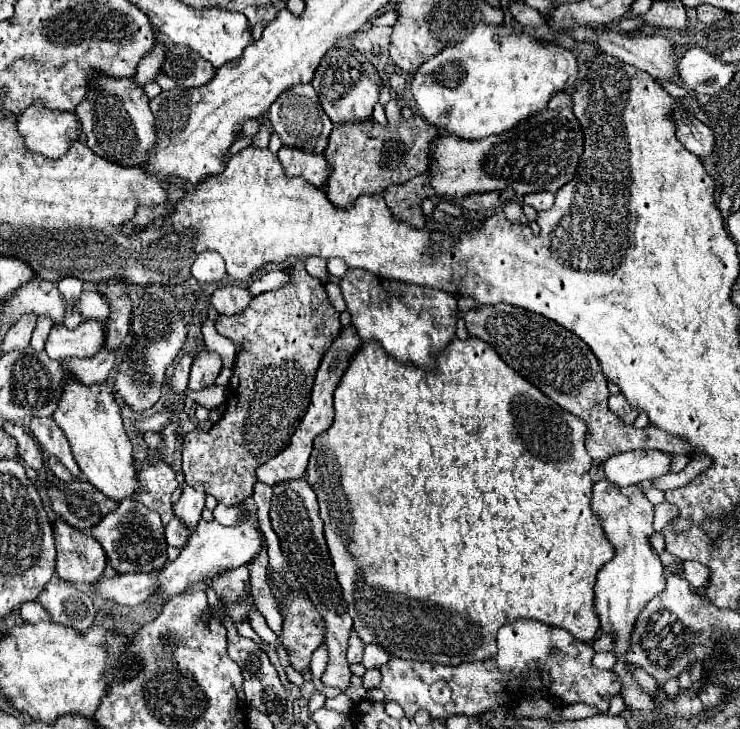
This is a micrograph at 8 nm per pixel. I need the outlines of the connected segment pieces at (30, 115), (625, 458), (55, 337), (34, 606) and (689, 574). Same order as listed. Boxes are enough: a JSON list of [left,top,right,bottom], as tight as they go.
[[17,106,81,158],[603,450,669,486],[45,320,105,360],[21,602,49,624],[683,562,709,590]]

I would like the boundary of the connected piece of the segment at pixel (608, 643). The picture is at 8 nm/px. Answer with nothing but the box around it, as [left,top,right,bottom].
[593,634,615,652]

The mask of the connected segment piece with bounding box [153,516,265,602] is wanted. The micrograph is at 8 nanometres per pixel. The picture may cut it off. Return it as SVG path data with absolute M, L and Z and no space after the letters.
M245 516L243 520L239 520L235 526L219 526L219 522L213 520L201 520L193 534L189 536L187 544L181 548L181 554L177 560L167 562L165 568L159 574L159 590L153 600L161 602L161 600L169 600L175 594L181 594L191 582L199 582L207 576L215 576L221 574L225 570L233 570L239 568L243 564L249 564L261 550L263 550L263 534L257 528L253 516Z

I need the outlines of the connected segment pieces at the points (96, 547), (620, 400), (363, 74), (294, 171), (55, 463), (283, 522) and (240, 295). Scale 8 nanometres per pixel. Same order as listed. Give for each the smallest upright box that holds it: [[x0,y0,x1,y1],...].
[[53,520,107,584],[609,393,637,424],[311,50,383,124],[277,146,331,188],[47,458,73,482],[271,480,353,690],[211,284,253,316]]

